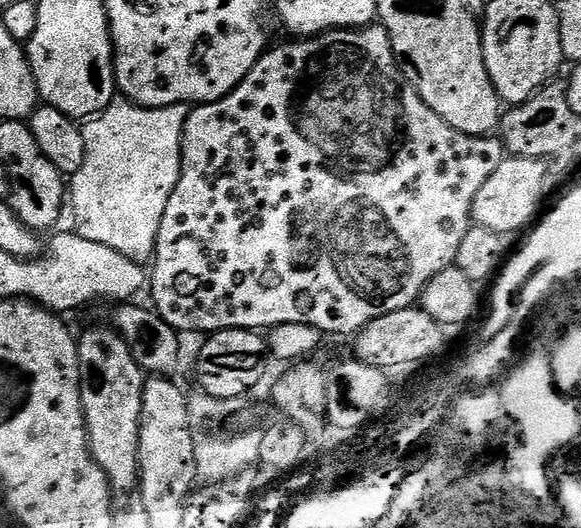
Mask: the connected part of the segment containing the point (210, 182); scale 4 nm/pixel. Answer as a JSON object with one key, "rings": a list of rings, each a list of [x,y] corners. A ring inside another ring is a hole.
{"rings":[[[375,22],[364,28],[340,28],[333,32],[322,32],[319,36],[294,38],[291,44],[282,44],[279,48],[271,47],[262,53],[262,57],[256,62],[256,66],[246,75],[241,82],[234,87],[224,98],[214,100],[210,104],[197,105],[187,115],[186,131],[182,133],[182,173],[178,179],[176,190],[168,198],[168,206],[164,206],[164,218],[160,218],[160,230],[156,238],[156,246],[152,257],[152,264],[148,272],[148,292],[154,295],[153,311],[168,322],[180,334],[186,332],[206,332],[213,334],[223,332],[229,328],[249,328],[251,330],[271,330],[284,326],[285,323],[306,323],[308,326],[318,327],[324,334],[335,332],[338,336],[350,336],[367,328],[376,318],[384,318],[384,314],[392,314],[396,310],[404,310],[419,303],[426,284],[432,282],[445,268],[451,267],[458,259],[458,251],[462,249],[462,243],[472,227],[472,213],[474,211],[474,199],[480,194],[480,190],[496,174],[500,162],[504,159],[504,145],[501,139],[493,135],[469,136],[454,129],[448,122],[442,120],[440,114],[436,114],[420,98],[420,94],[406,81],[406,76],[398,67],[398,60],[392,50],[392,42],[388,30],[381,23]]]}

